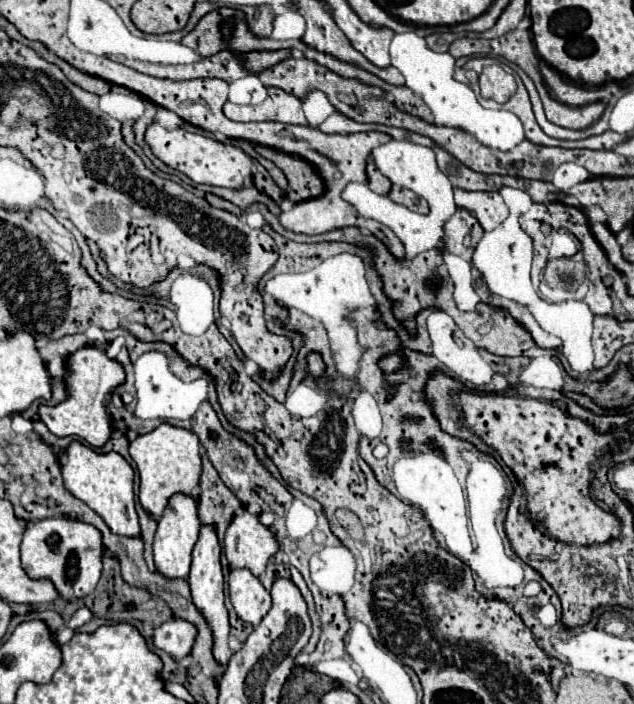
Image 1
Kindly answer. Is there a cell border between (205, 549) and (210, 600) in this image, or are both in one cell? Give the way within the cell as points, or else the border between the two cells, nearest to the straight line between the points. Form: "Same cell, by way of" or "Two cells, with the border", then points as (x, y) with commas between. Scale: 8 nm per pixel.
Same cell, by way of (209, 587)

